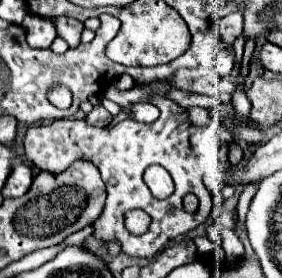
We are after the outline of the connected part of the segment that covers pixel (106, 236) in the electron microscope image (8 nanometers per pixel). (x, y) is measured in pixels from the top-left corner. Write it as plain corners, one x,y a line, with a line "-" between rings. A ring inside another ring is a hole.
157,94
149,101
157,108
161,108
161,116
153,124
141,124
129,118
115,124
113,128
107,126
97,128
97,126
89,126
81,118
75,120
63,118
41,126
29,126
29,130
23,136
25,160
31,166
39,168
41,172
57,174
65,170
67,164
71,164
75,158
91,158
91,162
99,168
107,188
105,208
101,216
91,224
93,236
103,244
109,244
111,240
119,240
123,254
127,254
129,258
145,258
145,260
155,258
173,236
187,234
189,230
203,224
213,208
213,198
207,186
203,184
201,170
193,166
193,150
189,146
191,122
187,118
187,110
167,100
165,94
-
151,164
163,166
171,174
171,178
177,180
177,190
173,192
173,196
165,200
153,198
151,190
143,182
143,172
-
189,192
193,192
199,198
199,208
193,214
183,208
183,196
-
131,208
141,208
151,216
151,226
141,236
133,236
123,226
123,214
125,210
-
169,208
173,208
173,212
169,212

